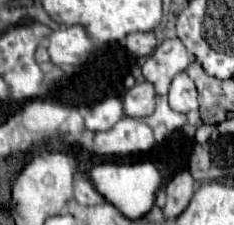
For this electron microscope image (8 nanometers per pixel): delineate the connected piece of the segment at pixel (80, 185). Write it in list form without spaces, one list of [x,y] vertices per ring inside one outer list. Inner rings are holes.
[[[86,176],[76,178],[76,182],[74,182],[74,200],[82,206],[94,206],[98,202],[104,202],[104,198],[98,194],[98,190],[92,186],[92,182]]]

